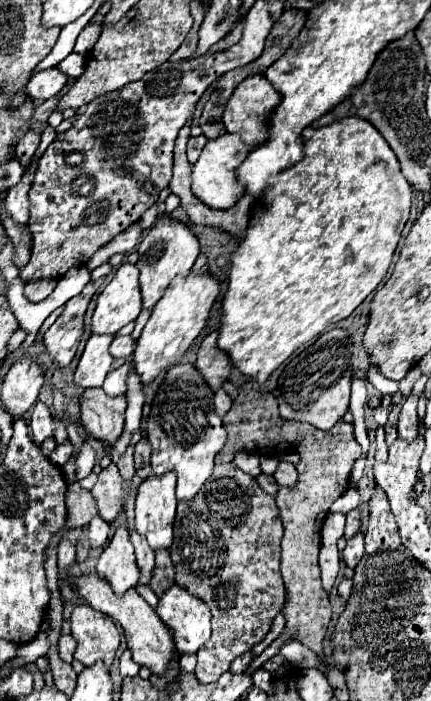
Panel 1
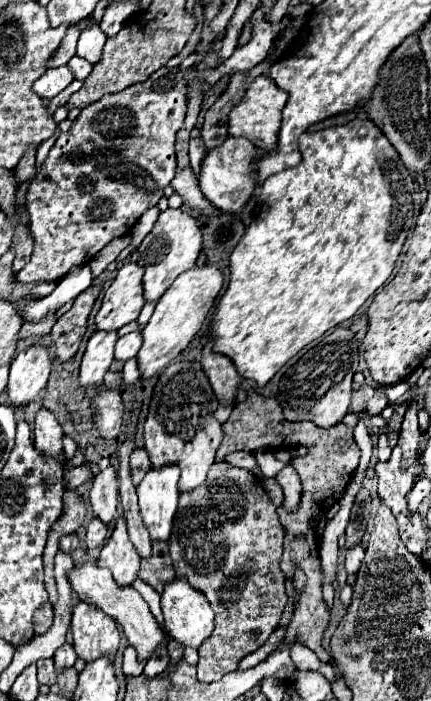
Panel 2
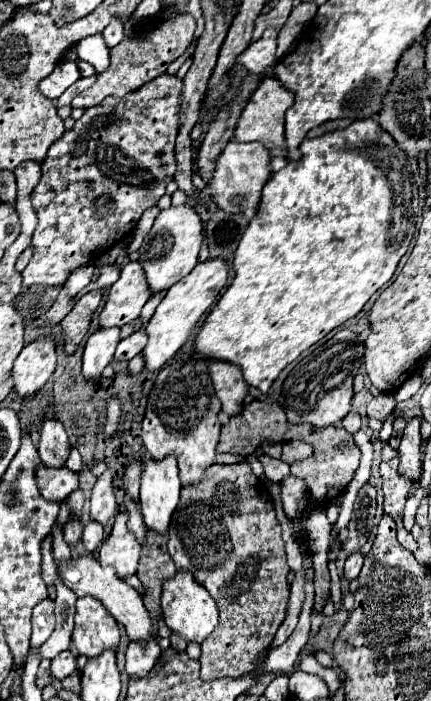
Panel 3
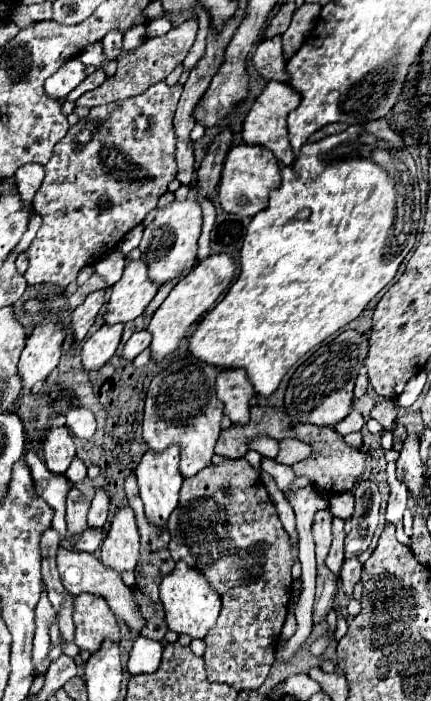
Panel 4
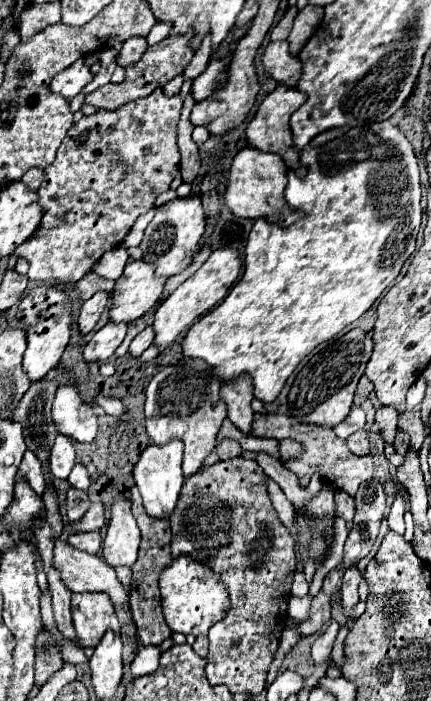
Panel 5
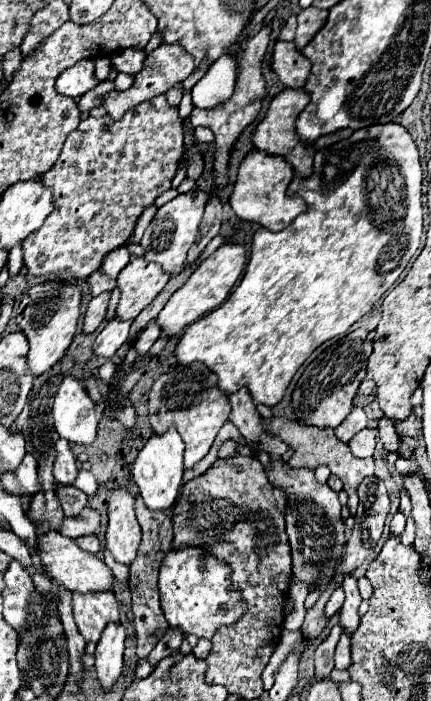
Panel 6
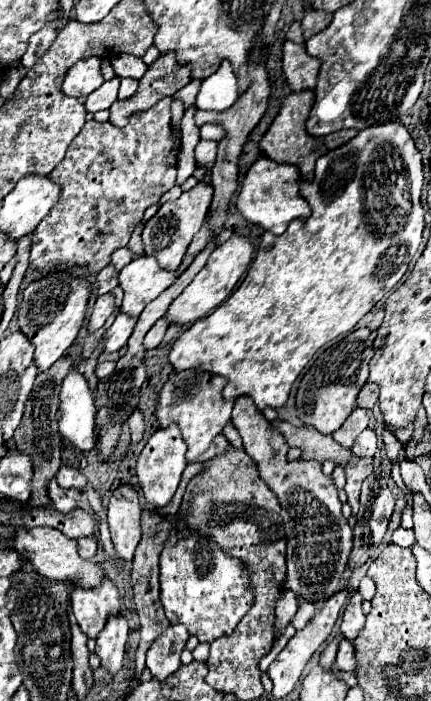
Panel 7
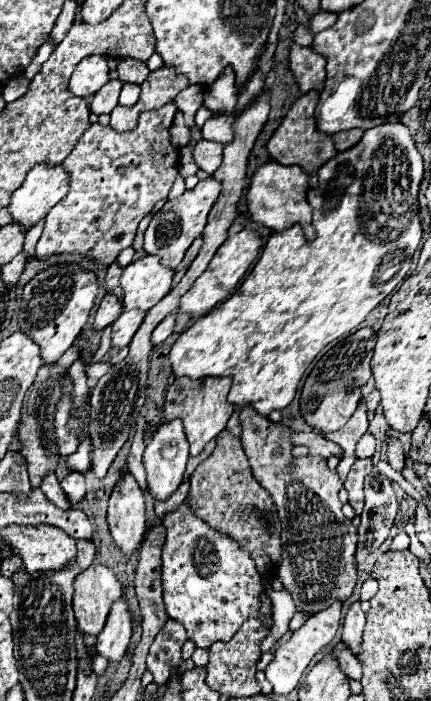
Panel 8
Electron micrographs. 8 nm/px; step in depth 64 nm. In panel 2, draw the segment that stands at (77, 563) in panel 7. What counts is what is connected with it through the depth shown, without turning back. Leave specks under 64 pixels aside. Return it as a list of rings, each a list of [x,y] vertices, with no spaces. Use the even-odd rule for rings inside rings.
[[[96,564],[76,566],[74,570],[68,572],[68,578],[70,578],[70,584],[72,584],[74,592],[78,594],[78,598],[82,602],[94,604],[96,608],[104,610],[108,616],[112,616],[124,628],[124,634],[128,638],[128,644],[136,648],[138,660],[146,662],[146,660],[158,656],[158,648],[164,644],[164,640],[168,640],[168,634],[160,628],[160,624],[152,616],[148,604],[144,602],[144,598],[132,586],[126,586],[126,588],[116,586],[110,570],[100,568]]]

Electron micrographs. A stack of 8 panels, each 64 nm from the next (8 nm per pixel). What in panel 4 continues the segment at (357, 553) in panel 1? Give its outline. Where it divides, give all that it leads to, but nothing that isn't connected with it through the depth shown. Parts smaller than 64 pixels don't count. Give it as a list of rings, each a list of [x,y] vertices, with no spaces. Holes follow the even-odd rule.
[[[352,558],[352,560],[346,560],[342,570],[340,570],[340,580],[342,580],[342,586],[348,594],[348,598],[352,598],[352,588],[356,582],[360,582],[360,574],[362,574],[362,564],[358,558]]]

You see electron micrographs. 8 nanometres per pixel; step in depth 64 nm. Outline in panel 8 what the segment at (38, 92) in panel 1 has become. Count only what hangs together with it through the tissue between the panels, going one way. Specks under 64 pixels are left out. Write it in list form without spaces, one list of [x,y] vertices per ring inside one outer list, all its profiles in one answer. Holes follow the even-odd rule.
[[[92,56],[92,58],[84,58],[74,68],[68,88],[74,96],[88,98],[94,92],[98,92],[108,80],[110,80],[110,76],[108,76],[106,58],[104,56]]]

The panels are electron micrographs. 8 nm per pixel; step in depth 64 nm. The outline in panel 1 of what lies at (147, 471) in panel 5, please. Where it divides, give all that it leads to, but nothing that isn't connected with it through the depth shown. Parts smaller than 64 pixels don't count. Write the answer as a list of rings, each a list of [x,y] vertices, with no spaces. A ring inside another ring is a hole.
[[[176,474],[150,476],[140,484],[136,496],[136,532],[142,534],[152,550],[172,546],[172,524],[176,516]]]

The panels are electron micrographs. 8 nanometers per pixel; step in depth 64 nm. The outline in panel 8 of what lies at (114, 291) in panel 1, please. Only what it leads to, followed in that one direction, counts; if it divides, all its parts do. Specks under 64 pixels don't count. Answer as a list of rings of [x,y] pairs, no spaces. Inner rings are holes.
[[[142,256],[130,262],[120,278],[120,286],[124,290],[124,310],[136,308],[146,312],[170,292],[172,278],[174,270],[164,268],[160,264],[160,256]]]

